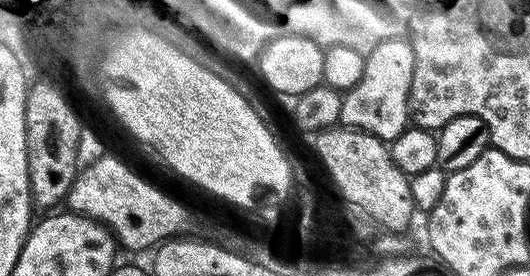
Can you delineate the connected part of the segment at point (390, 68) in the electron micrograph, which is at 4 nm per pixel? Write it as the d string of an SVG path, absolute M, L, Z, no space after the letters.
M403 36L386 39L378 43L378 47L367 50L364 63L362 79L342 96L339 124L349 129L360 129L382 142L391 143L410 125L408 100L414 79L414 51L411 40Z

